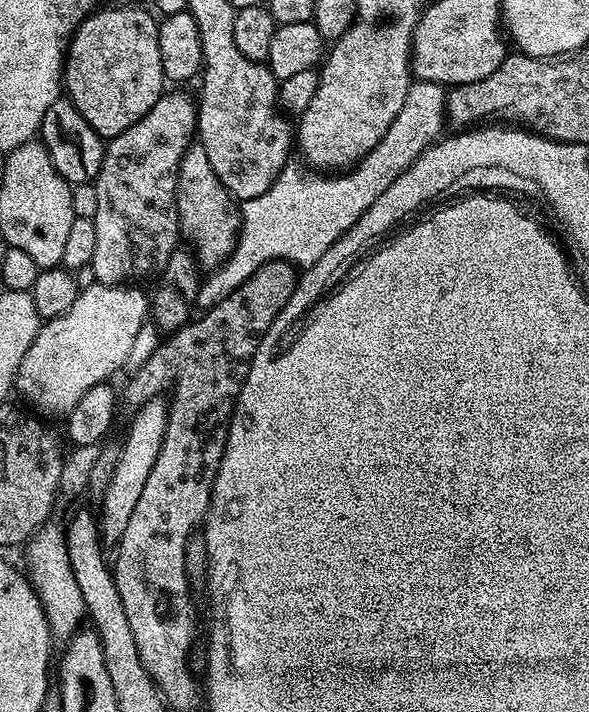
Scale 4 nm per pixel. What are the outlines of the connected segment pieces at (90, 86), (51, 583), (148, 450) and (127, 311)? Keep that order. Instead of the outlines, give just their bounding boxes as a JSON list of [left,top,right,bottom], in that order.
[[63,4,166,138],[26,522,86,638],[99,399,167,546],[15,284,150,417]]

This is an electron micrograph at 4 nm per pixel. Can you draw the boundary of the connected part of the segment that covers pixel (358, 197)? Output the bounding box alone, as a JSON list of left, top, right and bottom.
[196,80,448,310]

